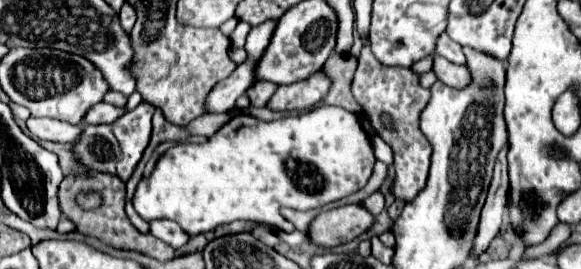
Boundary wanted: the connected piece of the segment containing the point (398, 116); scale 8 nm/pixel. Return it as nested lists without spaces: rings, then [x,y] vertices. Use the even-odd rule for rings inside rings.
[[[364,41],[360,63],[354,75],[352,93],[356,101],[362,105],[364,113],[370,117],[376,133],[392,147],[394,151],[394,167],[396,167],[396,181],[392,185],[392,191],[396,197],[402,197],[406,201],[414,199],[416,193],[426,185],[430,157],[432,157],[432,145],[428,143],[426,135],[420,131],[420,113],[428,105],[430,89],[420,85],[420,75],[412,69],[404,67],[386,67],[382,65],[370,51],[370,41]],[[388,113],[392,119],[392,127],[386,127],[382,123],[382,115]]]

